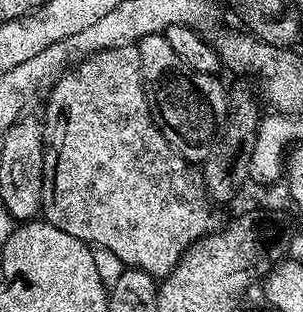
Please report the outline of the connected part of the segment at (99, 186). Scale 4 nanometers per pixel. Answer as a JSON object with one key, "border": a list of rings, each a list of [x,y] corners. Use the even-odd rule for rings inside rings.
{"border":[[[137,45],[117,46],[107,50],[97,50],[95,54],[90,54],[54,83],[48,97],[50,99],[46,102],[46,114],[44,113],[46,171],[42,181],[41,209],[45,221],[60,228],[60,232],[68,232],[68,236],[76,236],[76,240],[85,242],[91,248],[97,248],[99,251],[101,251],[100,249],[107,250],[112,257],[119,258],[123,262],[121,264],[123,267],[143,270],[158,280],[172,273],[186,254],[186,250],[202,237],[203,230],[214,226],[214,222],[217,222],[216,217],[212,214],[215,203],[211,202],[210,193],[206,191],[201,169],[195,163],[189,162],[184,156],[180,156],[180,152],[176,152],[172,148],[172,144],[168,144],[168,140],[164,140],[160,128],[150,114],[146,89],[142,83],[142,61]]]}

